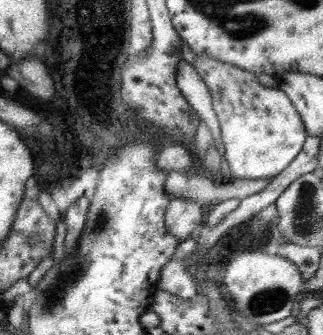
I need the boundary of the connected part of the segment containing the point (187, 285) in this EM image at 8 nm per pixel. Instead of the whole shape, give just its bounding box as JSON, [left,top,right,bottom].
[156,257,197,300]

